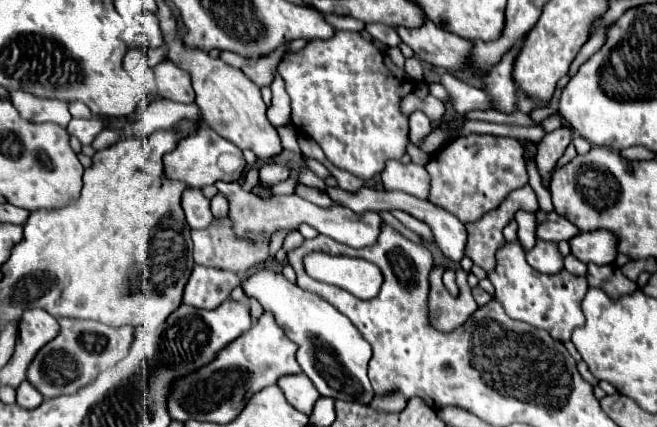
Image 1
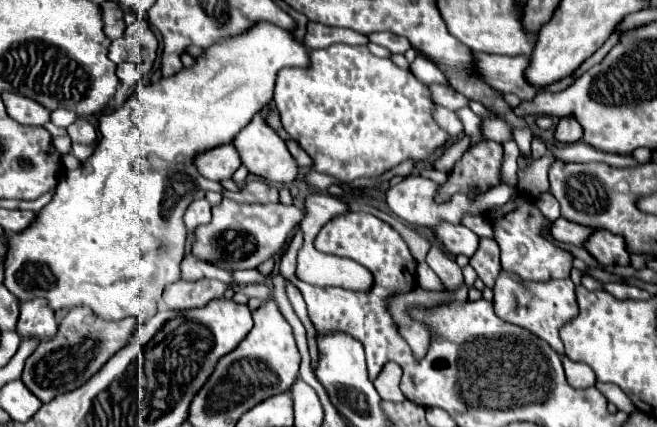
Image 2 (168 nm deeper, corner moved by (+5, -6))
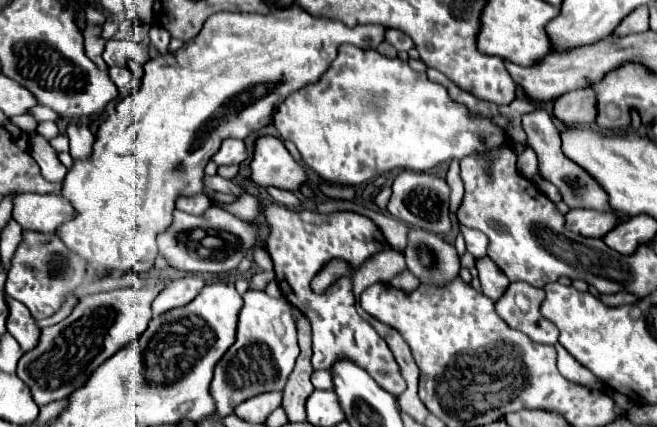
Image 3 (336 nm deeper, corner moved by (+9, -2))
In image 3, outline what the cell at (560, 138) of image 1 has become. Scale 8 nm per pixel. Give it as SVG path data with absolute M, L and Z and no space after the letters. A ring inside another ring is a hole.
M578 89L564 93L554 101L554 117L566 127L592 125L596 117L596 97L592 89Z

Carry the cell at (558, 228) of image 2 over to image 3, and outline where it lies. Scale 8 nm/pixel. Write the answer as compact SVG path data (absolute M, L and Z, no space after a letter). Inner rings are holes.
M572 209L564 217L566 217L566 229L582 237L604 237L610 229L616 227L616 217L612 213Z

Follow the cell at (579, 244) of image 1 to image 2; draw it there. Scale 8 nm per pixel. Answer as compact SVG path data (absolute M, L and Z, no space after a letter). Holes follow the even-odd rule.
M594 231L584 243L584 249L602 265L630 265L624 237L612 235L610 231Z

